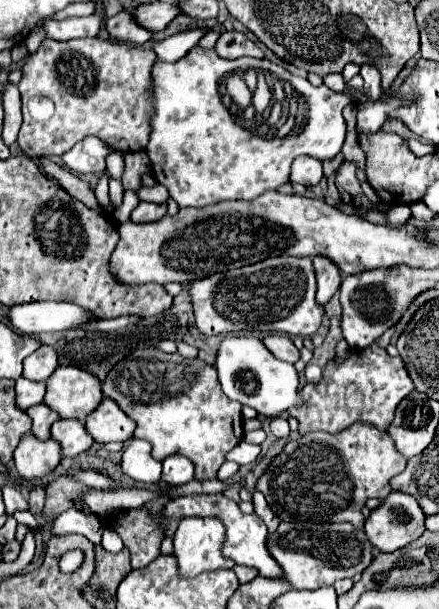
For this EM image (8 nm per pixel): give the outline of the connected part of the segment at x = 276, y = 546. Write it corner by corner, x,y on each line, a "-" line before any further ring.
282,522
276,532
268,534
268,550
282,566
286,580
296,590
316,590
332,586
340,578
352,578
372,562
372,544
362,528
354,528
350,522
336,524
298,524

